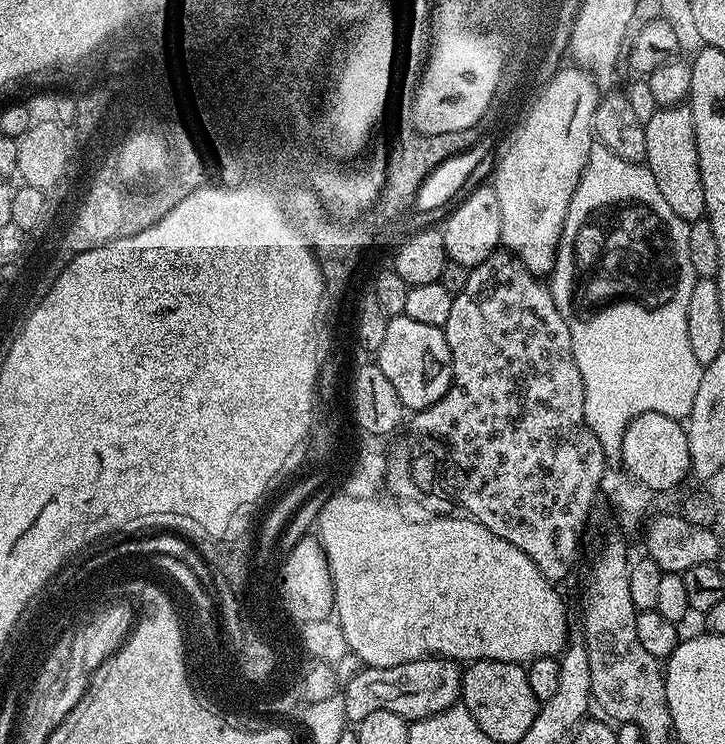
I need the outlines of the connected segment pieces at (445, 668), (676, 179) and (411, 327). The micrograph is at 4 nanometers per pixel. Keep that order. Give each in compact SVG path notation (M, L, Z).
M425 658L402 662L402 666L364 666L359 670L361 672L354 673L348 685L342 688L344 719L356 726L362 722L362 718L374 714L374 710L390 710L390 714L398 714L406 721L415 722L430 718L460 700L462 668L454 660Z
M673 106L660 108L650 118L650 122L644 125L646 130L646 154L644 160L646 166L654 174L654 182L658 182L658 190L662 190L662 198L678 214L678 218L686 221L703 220L706 216L706 194L702 190L702 174L700 173L700 159L698 158L698 146L694 140L694 118L686 106Z
M404 315L389 319L382 346L374 354L374 362L394 385L394 391L405 409L413 413L434 406L434 402L438 402L438 398L442 398L452 385L450 346L446 346L444 329L425 326L423 322L414 322L414 318L406 318Z

